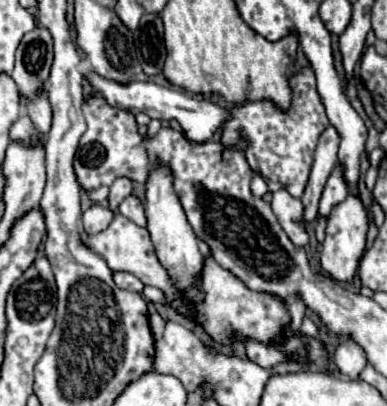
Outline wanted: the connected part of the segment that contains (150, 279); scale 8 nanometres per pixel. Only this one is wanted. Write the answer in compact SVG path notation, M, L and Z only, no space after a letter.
M116 214L114 222L104 232L98 232L94 236L86 234L82 240L88 248L92 248L98 256L102 256L106 260L106 264L112 272L130 272L130 274L138 276L144 284L160 288L168 296L170 306L178 310L178 302L174 302L174 290L170 290L170 280L166 278L166 270L162 270L162 266L154 254L154 246L150 242L148 230L134 226L134 222L130 222L128 218L122 218L122 214Z

